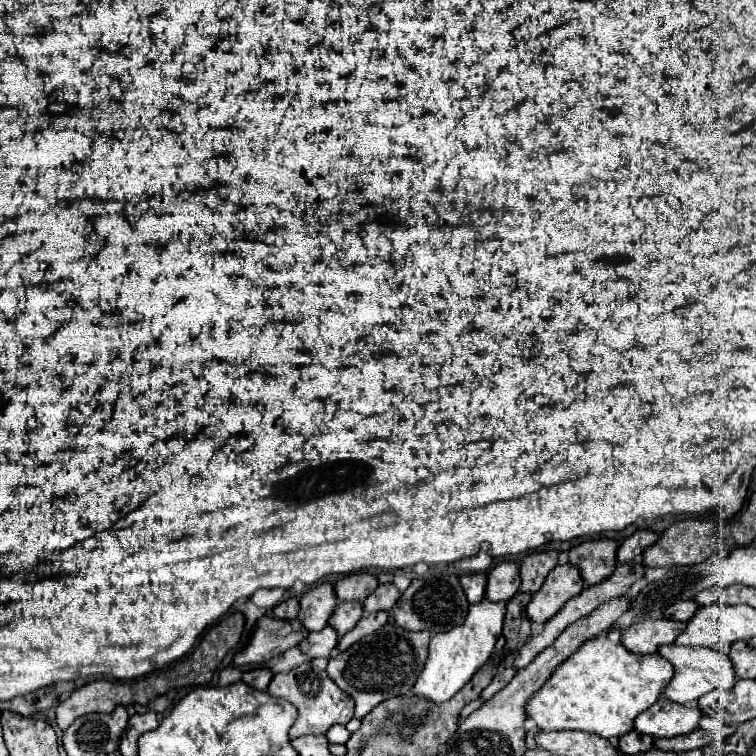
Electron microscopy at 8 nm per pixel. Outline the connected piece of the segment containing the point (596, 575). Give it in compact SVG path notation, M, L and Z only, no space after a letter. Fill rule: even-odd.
M612 538L588 540L570 548L570 564L578 566L586 584L598 584L606 580L616 568L618 542Z

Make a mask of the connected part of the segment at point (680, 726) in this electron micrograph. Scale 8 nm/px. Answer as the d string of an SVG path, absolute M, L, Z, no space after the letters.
M658 698L646 712L634 720L634 730L652 738L672 738L696 730L702 712L698 708L682 706L666 698Z

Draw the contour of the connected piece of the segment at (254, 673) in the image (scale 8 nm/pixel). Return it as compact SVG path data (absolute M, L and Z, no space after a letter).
M266 668L248 670L248 672L244 672L244 676L242 676L242 680L244 680L248 686L256 688L256 690L266 690L270 678L272 678L272 672L266 670Z

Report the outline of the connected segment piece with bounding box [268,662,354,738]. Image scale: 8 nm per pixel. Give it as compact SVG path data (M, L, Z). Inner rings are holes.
M304 662L296 668L292 668L290 672L280 672L272 678L270 686L268 686L268 694L274 698L282 698L290 704L296 706L298 710L298 718L294 722L294 726L290 728L290 738L298 738L298 736L306 736L306 734L324 734L332 724L346 724L352 716L354 716L354 702L352 698L348 698L332 680L330 676L312 666L310 662Z

